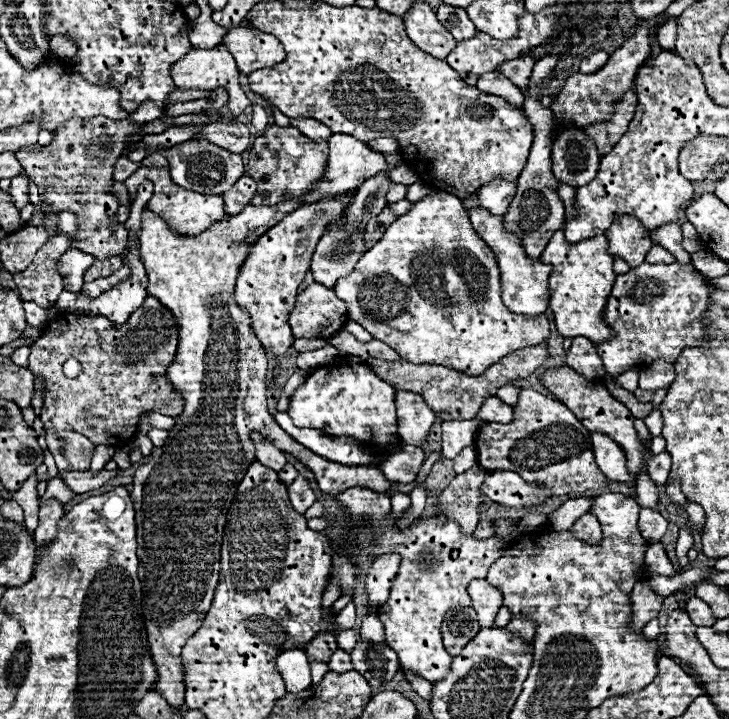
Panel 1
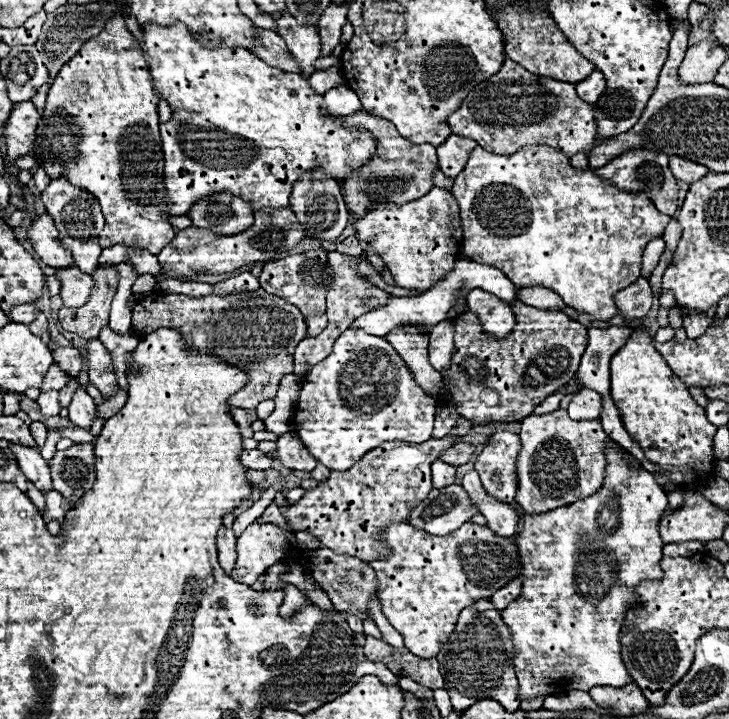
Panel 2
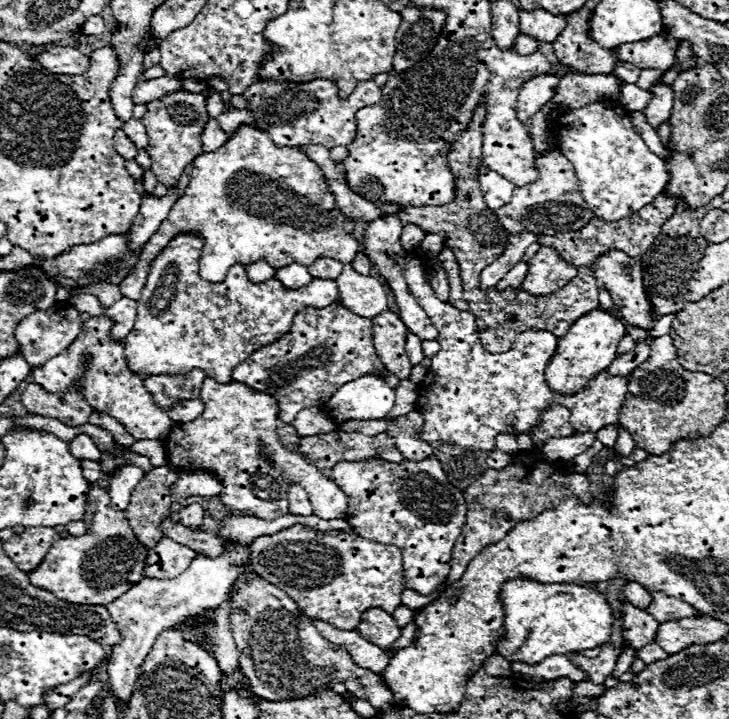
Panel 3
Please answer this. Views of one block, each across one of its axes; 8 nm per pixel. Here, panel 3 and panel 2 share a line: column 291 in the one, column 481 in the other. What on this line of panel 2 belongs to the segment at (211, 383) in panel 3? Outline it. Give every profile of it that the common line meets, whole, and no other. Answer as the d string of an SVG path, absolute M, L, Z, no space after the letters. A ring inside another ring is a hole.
M500 430L490 436L488 444L478 454L474 463L474 469L478 472L486 492L504 504L516 502L516 458L520 448L522 442L518 434Z

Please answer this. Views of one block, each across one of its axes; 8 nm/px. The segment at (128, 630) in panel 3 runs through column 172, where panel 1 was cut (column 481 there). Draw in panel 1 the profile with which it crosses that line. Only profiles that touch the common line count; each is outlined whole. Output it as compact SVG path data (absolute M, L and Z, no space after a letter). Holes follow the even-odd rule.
M476 578L468 586L472 598L472 608L478 612L480 626L492 626L498 608L502 606L502 592L486 582L486 578Z

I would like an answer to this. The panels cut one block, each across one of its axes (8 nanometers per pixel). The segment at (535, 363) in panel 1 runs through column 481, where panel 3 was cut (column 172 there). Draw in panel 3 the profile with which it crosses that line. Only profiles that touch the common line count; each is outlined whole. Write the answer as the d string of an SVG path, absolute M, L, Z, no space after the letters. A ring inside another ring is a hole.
M192 370L188 374L158 374L148 376L144 386L150 390L154 402L168 412L180 400L198 398L204 378L206 374L202 370Z

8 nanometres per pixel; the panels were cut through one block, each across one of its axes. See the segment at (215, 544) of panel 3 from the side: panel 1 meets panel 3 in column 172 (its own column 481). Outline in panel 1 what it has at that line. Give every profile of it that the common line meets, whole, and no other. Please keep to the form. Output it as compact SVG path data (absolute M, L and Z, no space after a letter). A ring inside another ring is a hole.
M482 520L478 526L476 526L476 530L474 530L474 534L472 534L476 540L488 540L488 538L492 538L494 536L494 526L492 526L492 522L490 520Z

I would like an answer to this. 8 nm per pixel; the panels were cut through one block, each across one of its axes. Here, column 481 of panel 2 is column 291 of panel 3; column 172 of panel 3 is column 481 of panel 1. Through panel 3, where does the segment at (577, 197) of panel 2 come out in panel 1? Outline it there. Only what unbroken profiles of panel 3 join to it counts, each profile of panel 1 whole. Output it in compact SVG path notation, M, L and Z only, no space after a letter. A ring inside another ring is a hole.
M472 206L468 210L468 214L470 214L472 226L480 234L480 238L496 254L496 260L498 260L498 266L502 272L502 300L504 300L504 304L512 312L518 312L518 314L542 314L548 308L546 290L548 290L548 276L552 272L552 266L542 264L540 258L532 260L526 256L520 238L516 238L516 234L510 234L504 230L504 216L490 214L482 206Z

